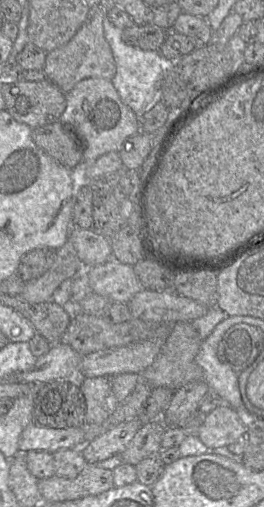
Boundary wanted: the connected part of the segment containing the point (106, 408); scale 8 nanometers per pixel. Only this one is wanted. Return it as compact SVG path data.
M85 377L79 381L86 401L86 424L103 423L117 408L109 377Z

